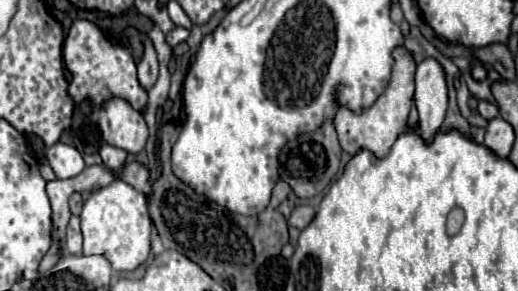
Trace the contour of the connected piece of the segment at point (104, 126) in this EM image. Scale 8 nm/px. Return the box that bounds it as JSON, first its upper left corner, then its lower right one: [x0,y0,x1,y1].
[90,97,148,153]

